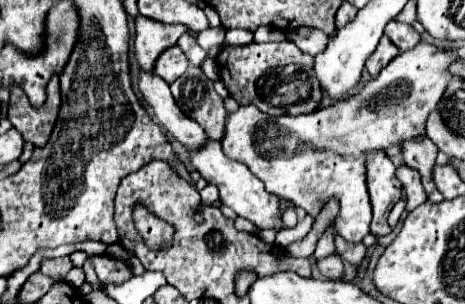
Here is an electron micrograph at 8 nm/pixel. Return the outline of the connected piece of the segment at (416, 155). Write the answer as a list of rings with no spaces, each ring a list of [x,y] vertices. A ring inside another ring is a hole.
[[[421,138],[415,142],[405,142],[401,145],[401,149],[405,163],[421,174],[421,182],[427,190],[429,202],[443,202],[445,198],[437,192],[435,182],[431,182],[435,158],[439,151],[437,146],[429,138]]]

